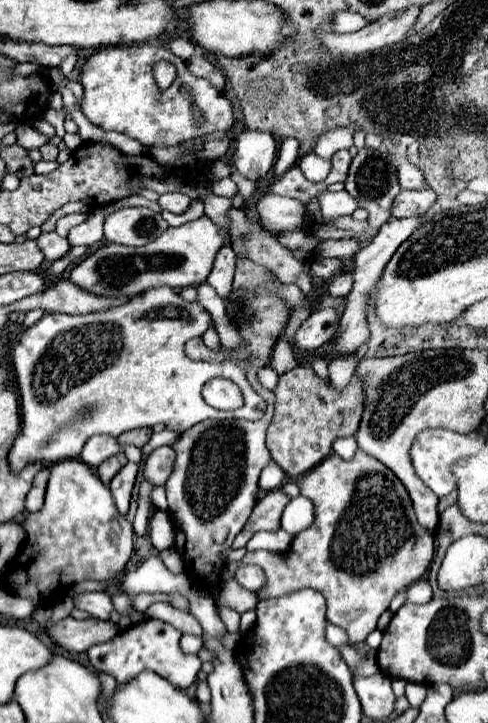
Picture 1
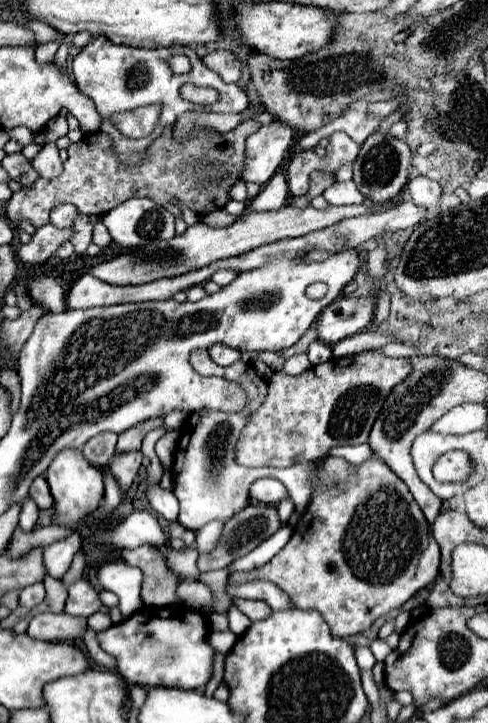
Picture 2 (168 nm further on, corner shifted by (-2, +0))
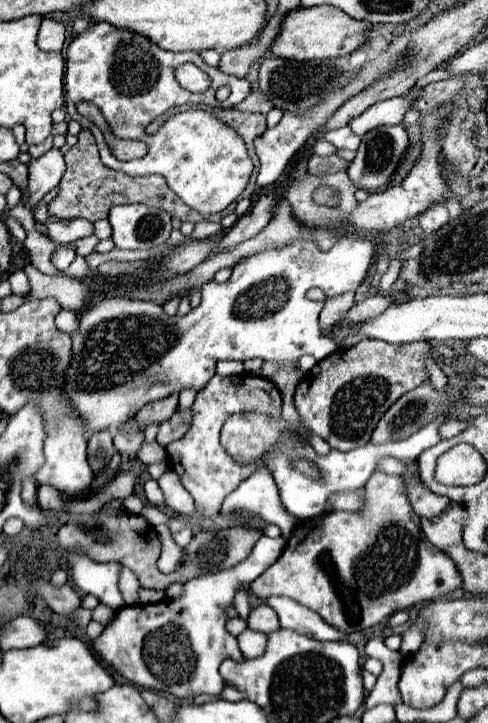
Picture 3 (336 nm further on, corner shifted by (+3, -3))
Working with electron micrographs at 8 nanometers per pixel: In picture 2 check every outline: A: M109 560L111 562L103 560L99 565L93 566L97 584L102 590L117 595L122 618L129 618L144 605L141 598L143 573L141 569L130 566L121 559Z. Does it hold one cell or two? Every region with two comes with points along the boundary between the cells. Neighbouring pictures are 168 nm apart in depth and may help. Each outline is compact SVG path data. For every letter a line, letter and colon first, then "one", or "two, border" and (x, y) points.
A: one

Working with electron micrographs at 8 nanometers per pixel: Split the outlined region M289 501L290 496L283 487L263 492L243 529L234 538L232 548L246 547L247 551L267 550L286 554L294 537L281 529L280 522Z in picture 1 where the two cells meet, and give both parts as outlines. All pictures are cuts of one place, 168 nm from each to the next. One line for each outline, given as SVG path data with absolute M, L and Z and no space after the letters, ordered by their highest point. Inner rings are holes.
M283 487L263 492L243 529L234 538L232 548L246 547L247 542L257 532L280 530L283 509L289 501L290 496L286 494Z
M283 529L277 531L260 531L247 542L247 551L267 550L278 554L286 554L293 543L293 536Z

